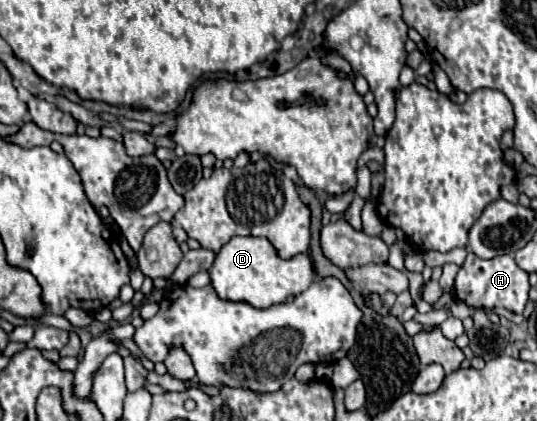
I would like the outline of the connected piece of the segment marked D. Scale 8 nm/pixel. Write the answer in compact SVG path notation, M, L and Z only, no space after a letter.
M233 237L217 251L217 259L209 269L211 285L221 299L247 301L253 307L271 307L283 303L289 297L303 293L315 281L313 259L309 253L295 255L293 259L281 259L277 249L265 237Z

